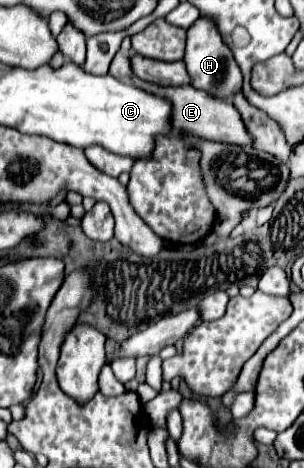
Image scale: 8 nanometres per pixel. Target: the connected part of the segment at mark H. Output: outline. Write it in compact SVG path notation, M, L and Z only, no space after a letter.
M199 18L195 20L195 24L187 30L187 48L185 48L185 56L183 62L187 64L187 72L191 78L191 86L197 90L203 90L215 98L223 98L223 100L231 100L235 94L241 92L241 70L229 50L229 46L225 42L221 42L219 32L215 30L215 26L211 26L211 22L207 22L207 18Z

